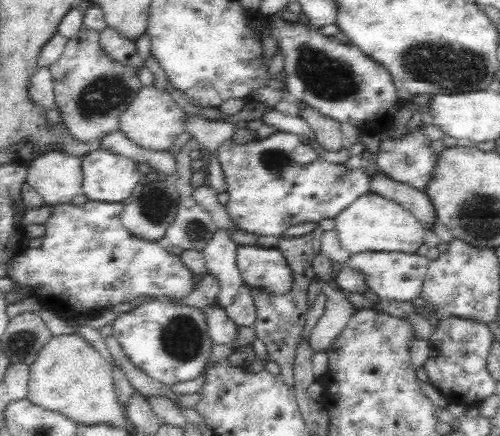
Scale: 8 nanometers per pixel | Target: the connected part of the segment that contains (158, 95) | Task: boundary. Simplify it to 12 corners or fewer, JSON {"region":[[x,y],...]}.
{"region":[[143,86],[119,116],[139,147],[171,151],[187,115],[170,95]]}

